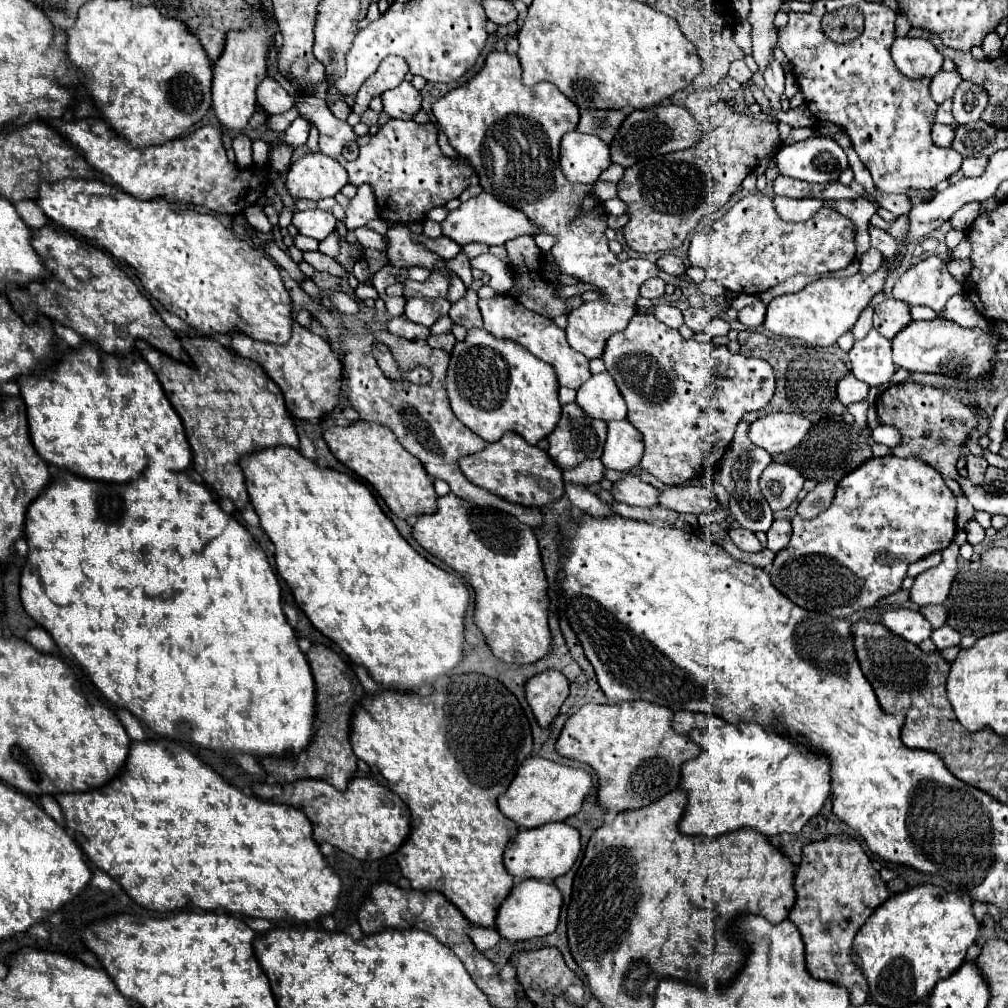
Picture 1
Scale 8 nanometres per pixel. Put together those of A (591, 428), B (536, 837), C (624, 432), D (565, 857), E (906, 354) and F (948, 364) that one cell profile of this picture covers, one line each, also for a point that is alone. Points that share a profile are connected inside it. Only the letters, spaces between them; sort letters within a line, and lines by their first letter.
A
B D
C
E F

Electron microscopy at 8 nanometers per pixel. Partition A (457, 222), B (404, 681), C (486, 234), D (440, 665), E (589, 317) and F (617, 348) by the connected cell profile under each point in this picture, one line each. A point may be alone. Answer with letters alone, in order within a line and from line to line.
A C
B D
E
F

